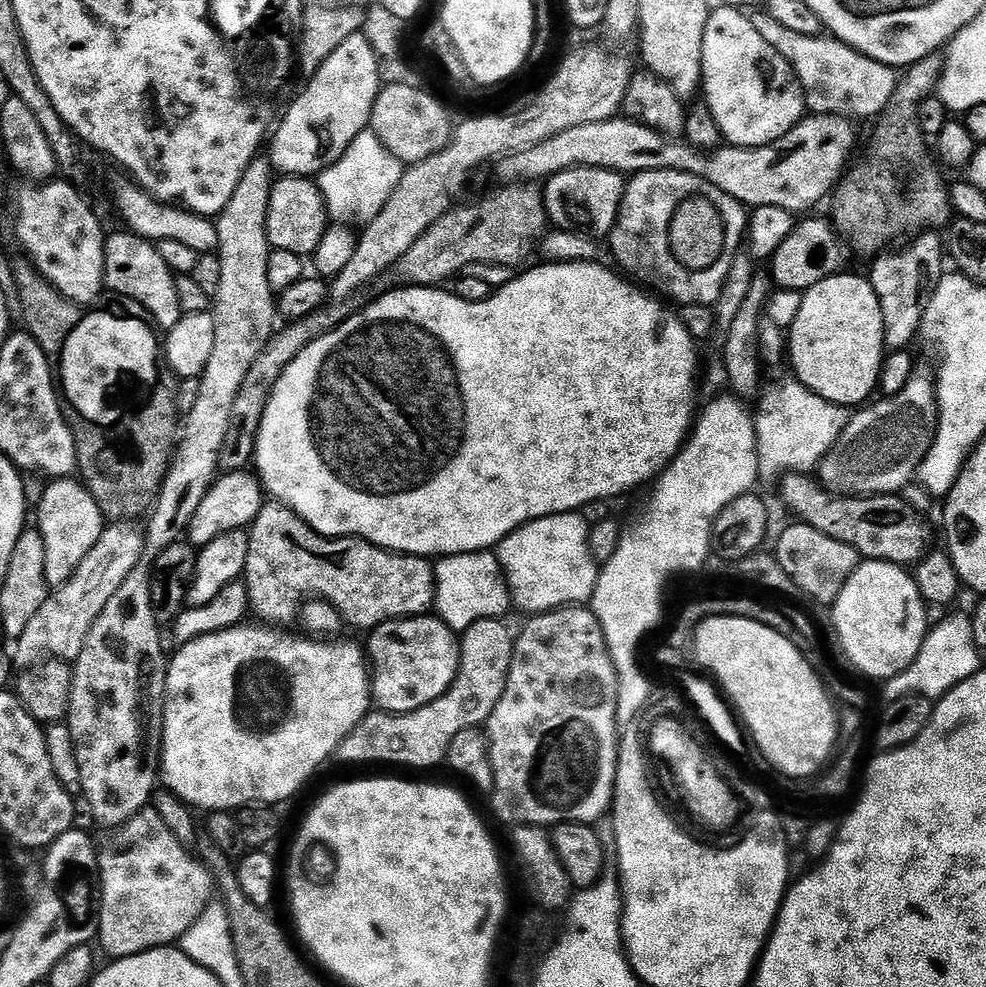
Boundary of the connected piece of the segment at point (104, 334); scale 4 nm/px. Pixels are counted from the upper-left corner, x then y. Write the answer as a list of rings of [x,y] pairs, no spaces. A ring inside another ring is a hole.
[[[112,310],[105,311],[89,311],[66,339],[58,363],[58,384],[75,401],[81,413],[93,421],[114,424],[121,418],[119,409],[110,401],[113,385],[121,383],[125,379],[123,376],[135,377],[136,364],[150,363],[152,352],[138,350],[136,322],[118,318]]]

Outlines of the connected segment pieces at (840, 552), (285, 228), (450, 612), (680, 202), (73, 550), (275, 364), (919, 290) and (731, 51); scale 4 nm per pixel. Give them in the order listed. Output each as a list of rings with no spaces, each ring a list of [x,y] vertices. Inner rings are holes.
[[[803,522],[792,523],[796,524],[790,525],[776,542],[775,558],[800,592],[804,591],[810,599],[820,604],[831,606],[854,570],[862,563],[862,557],[854,550],[854,546],[846,546],[846,542],[830,538],[830,534],[822,534],[822,530]]]
[[[284,176],[272,185],[266,230],[271,247],[275,250],[290,250],[308,258],[325,243],[324,231],[328,228],[330,213],[323,192],[311,179],[302,176]]]
[[[491,551],[463,552],[457,556],[445,556],[435,561],[434,571],[436,574],[435,615],[444,620],[446,626],[450,626],[457,634],[463,634],[479,620],[498,620],[507,617],[508,608],[513,607],[508,584],[504,581],[504,572],[500,569],[500,564]]]
[[[703,180],[696,192],[688,192],[676,200],[674,212],[670,214],[666,232],[666,254],[680,268],[692,274],[692,280],[718,268],[720,262],[728,260],[730,254],[738,252],[732,248],[732,224],[730,210],[724,210],[724,202],[731,197],[709,180]]]
[[[65,478],[55,480],[49,485],[40,496],[38,527],[46,546],[48,587],[55,590],[62,587],[75,574],[83,558],[90,553],[98,538],[102,537],[106,519],[90,490],[79,479]]]
[[[316,311],[306,318],[291,321],[281,327],[265,345],[263,351],[257,356],[250,372],[248,372],[237,400],[234,402],[231,422],[229,422],[226,440],[218,454],[218,467],[223,473],[243,471],[255,457],[258,430],[265,414],[274,385],[290,364],[306,348],[318,338],[323,336],[323,316]]]
[[[939,231],[921,232],[904,246],[901,252],[885,250],[871,261],[870,279],[874,286],[874,294],[878,294],[878,302],[882,306],[884,347],[888,352],[911,349],[912,339],[921,335],[924,309],[928,307],[928,301],[932,299],[932,293],[940,282],[940,267],[943,266],[944,260],[946,264],[946,248]]]
[[[713,7],[708,14],[704,41],[702,42],[702,81],[703,99],[708,99],[708,108],[720,127],[729,145],[737,148],[761,148],[763,144],[772,144],[782,138],[794,125],[799,124],[806,115],[806,97],[792,67],[754,30],[751,19],[739,8]]]

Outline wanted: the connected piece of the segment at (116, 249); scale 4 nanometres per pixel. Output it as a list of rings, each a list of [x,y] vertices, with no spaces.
[[[121,230],[104,241],[104,282],[109,293],[126,295],[140,302],[154,316],[155,327],[167,330],[178,326],[181,318],[178,302],[177,273],[166,266],[159,247],[151,240],[143,240],[134,232]]]

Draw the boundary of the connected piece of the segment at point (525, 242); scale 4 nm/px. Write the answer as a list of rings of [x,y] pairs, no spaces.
[[[508,182],[505,188],[492,192],[481,198],[477,204],[468,204],[465,208],[448,210],[427,230],[400,258],[392,263],[390,275],[400,286],[413,288],[434,288],[447,285],[447,280],[459,277],[471,264],[520,264],[528,256],[532,243],[545,235],[546,213],[544,211],[544,194],[532,182]]]

